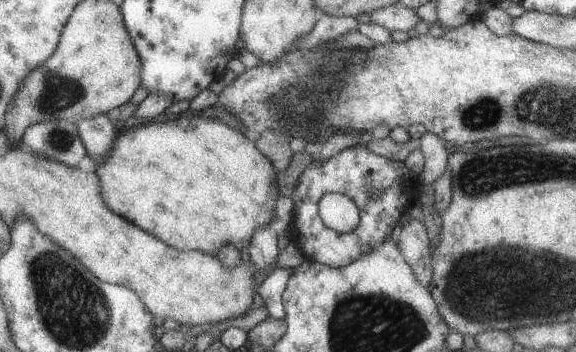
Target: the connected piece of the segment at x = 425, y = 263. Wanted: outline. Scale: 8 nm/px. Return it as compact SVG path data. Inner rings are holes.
M415 219L408 221L402 227L396 245L402 258L412 269L415 279L427 287L431 277L431 255L430 242L423 223Z

